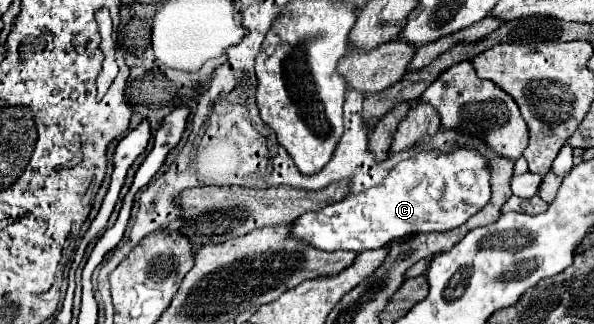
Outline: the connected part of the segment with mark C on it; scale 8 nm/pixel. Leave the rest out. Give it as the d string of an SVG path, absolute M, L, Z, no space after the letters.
M459 148L451 154L423 150L393 166L379 186L299 216L291 224L291 236L325 252L351 250L361 254L383 248L393 238L457 228L467 222L469 216L479 212L489 198L487 160L479 152L469 148Z

